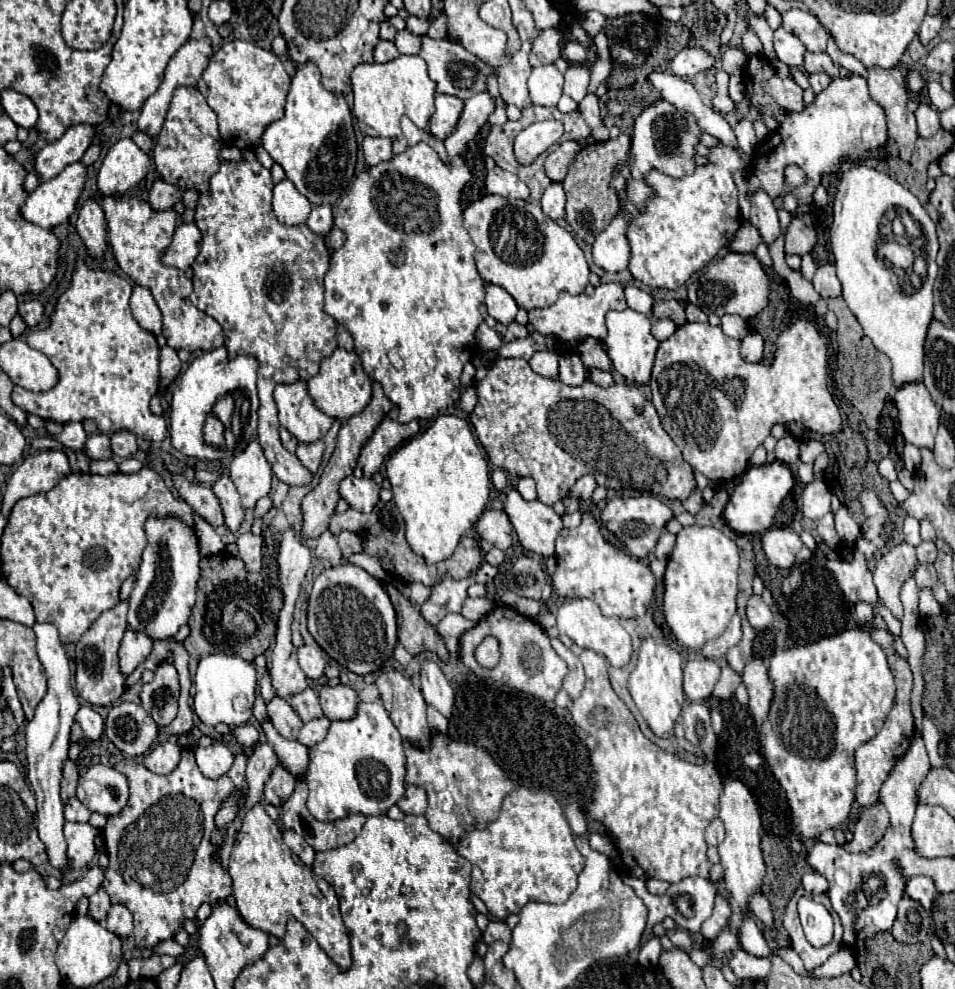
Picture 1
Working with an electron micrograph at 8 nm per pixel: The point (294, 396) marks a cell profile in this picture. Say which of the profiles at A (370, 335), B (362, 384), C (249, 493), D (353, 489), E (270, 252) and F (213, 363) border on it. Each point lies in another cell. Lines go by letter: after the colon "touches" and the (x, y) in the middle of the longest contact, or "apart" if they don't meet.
A: apart
B: touches (314, 404)
C: apart
D: apart
E: touches (274, 398)
F: apart

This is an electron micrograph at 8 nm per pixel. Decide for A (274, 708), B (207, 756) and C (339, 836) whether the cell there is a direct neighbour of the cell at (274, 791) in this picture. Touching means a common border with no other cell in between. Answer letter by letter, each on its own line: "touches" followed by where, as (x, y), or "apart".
A: apart
B: apart
C: touches (289, 795)

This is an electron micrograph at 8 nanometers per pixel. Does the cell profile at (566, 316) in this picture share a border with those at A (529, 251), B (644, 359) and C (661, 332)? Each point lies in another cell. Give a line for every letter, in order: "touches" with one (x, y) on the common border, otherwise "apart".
A: touches (556, 299)
B: touches (604, 320)
C: apart

